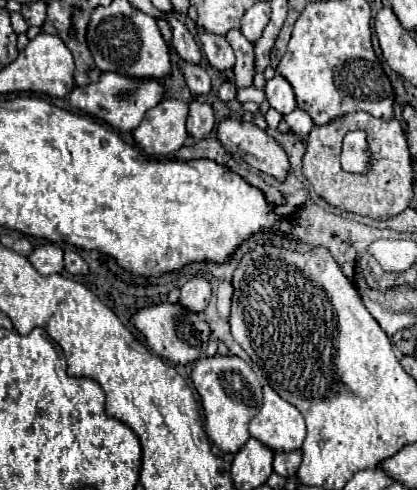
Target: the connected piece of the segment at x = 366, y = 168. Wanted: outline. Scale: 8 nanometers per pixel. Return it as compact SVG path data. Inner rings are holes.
M364 130L348 132L342 144L342 168L346 172L368 174L372 166L372 158L368 152L368 140Z

